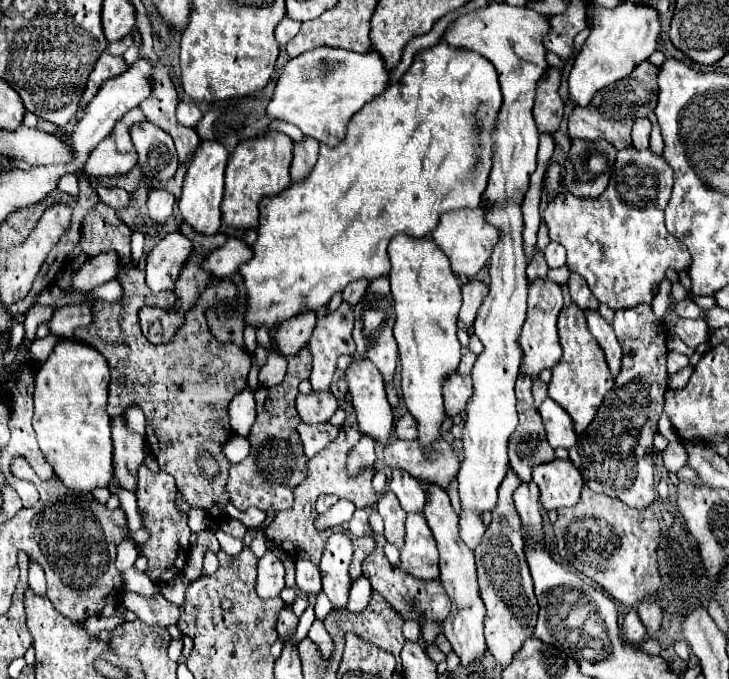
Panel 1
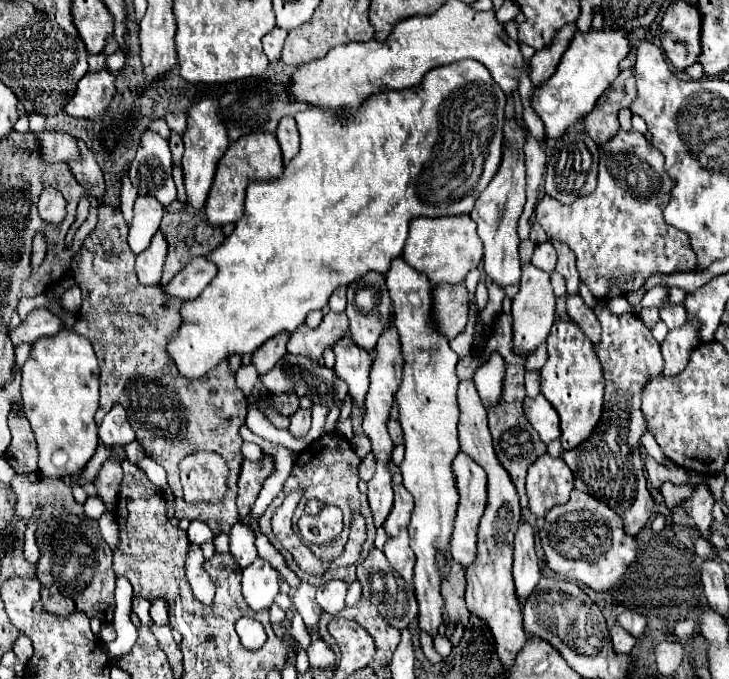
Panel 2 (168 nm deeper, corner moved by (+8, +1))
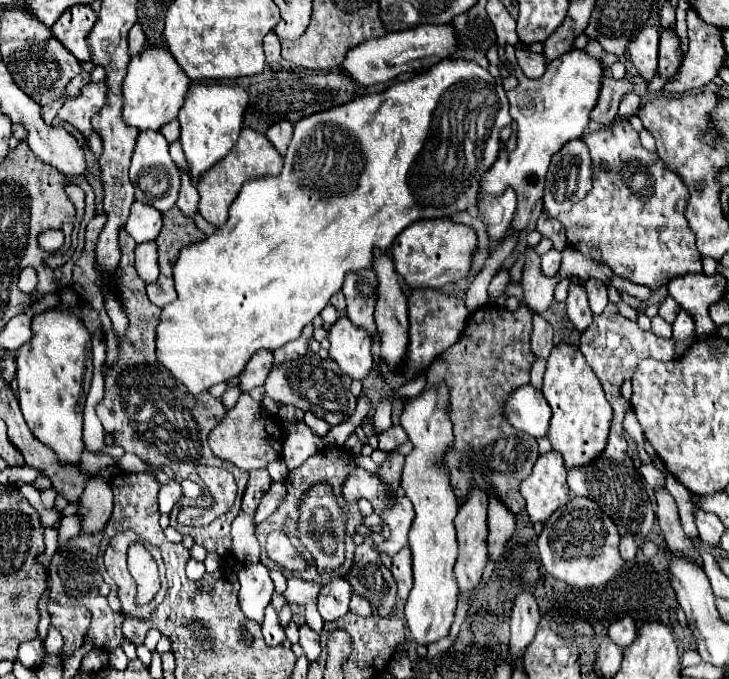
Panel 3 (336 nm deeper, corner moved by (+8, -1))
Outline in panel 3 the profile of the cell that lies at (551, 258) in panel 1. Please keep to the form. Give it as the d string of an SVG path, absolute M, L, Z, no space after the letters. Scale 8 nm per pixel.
M550 249L546 255L542 255L542 273L554 277L558 269L560 269L560 253L556 249Z

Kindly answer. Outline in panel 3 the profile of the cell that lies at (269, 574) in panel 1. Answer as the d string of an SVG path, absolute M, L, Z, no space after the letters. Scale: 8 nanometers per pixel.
M262 563L256 565L244 565L238 573L240 581L240 609L248 619L254 619L262 623L264 611L272 601L274 595L274 581L268 573L268 569Z

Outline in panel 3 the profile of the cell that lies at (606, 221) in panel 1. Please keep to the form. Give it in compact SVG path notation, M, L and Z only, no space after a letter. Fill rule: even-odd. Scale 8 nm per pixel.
M616 121L610 127L594 129L584 135L584 141L590 149L592 157L592 173L594 173L594 187L592 191L576 203L568 213L560 213L556 217L564 229L570 245L578 249L582 255L608 265L614 275L628 279L636 285L648 285L652 289L658 289L672 281L674 277L692 275L702 271L702 257L698 261L698 249L696 249L696 237L684 219L684 207L688 201L688 189L684 181L666 169L666 165L660 161L660 157L640 145L638 133L632 129L628 121ZM622 165L628 165L628 169ZM620 169L620 171L618 171ZM606 173L608 179L602 179L600 175ZM632 173L632 175L630 175ZM630 175L630 177L628 177Z

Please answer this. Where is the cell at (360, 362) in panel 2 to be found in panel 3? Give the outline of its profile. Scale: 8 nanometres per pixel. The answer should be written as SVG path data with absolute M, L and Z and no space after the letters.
M342 315L332 329L328 331L330 339L330 357L338 363L338 367L350 377L364 381L372 369L370 355L370 337L364 329L358 329L350 323L346 315Z

